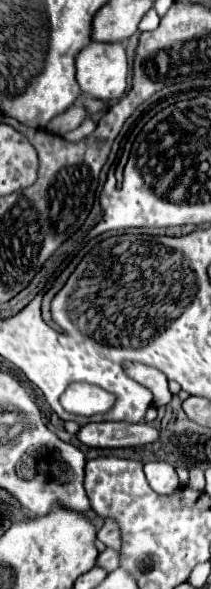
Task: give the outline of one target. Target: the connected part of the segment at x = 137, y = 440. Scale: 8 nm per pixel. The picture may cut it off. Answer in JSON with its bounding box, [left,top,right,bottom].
[77,421,159,447]

